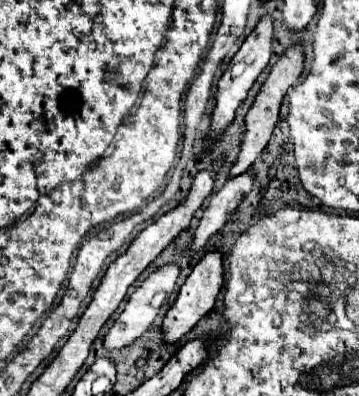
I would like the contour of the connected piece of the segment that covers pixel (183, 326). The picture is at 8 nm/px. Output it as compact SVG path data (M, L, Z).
M219 250L215 252L207 252L195 266L193 266L193 272L187 276L185 284L181 286L179 290L179 296L175 300L175 304L171 306L171 310L167 312L165 320L163 320L163 338L165 342L173 344L177 342L183 334L187 334L205 314L209 314L215 306L215 298L217 294L221 292L223 288L223 276L225 276L225 270L223 270L223 254Z

